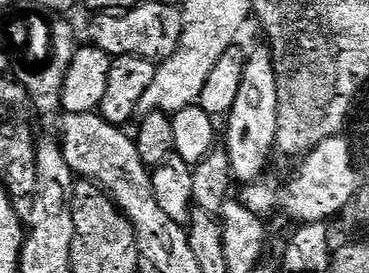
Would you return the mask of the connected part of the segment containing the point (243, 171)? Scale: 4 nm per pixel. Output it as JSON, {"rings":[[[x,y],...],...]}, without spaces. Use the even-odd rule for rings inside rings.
{"rings":[[[264,51],[249,52],[244,62],[242,87],[238,87],[238,99],[234,99],[234,107],[226,115],[228,130],[222,133],[222,145],[228,151],[228,163],[237,182],[251,182],[263,167],[268,151],[273,150],[276,144],[277,105],[276,69],[272,66],[271,56]]]}

